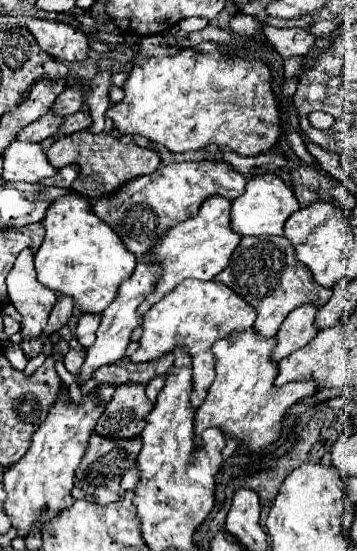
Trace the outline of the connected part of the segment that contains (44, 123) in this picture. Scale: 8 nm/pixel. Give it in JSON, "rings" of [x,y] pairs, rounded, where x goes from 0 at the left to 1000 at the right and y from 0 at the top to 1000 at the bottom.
{"rings":[[[126,205],[109,220],[64,230],[53,238],[53,249],[48,256],[126,256],[137,249],[148,249],[171,227],[171,212],[165,209],[148,209],[148,205]]]}

